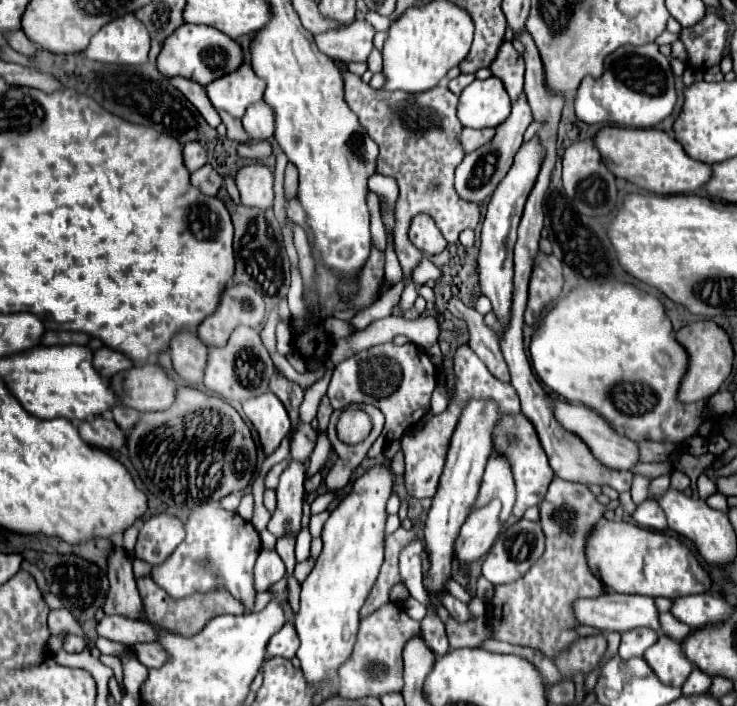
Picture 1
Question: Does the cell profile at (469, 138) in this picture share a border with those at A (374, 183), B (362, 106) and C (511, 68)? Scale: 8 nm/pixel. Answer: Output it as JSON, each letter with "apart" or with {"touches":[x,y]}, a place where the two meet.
{"A":"apart","B":{"touches":[459,141]},"C":"apart"}

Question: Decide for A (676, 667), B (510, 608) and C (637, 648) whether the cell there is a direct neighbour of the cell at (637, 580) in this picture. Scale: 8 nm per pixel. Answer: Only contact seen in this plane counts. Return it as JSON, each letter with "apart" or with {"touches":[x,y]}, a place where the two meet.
{"A":"apart","B":{"touches":[591,534]},"C":"apart"}

